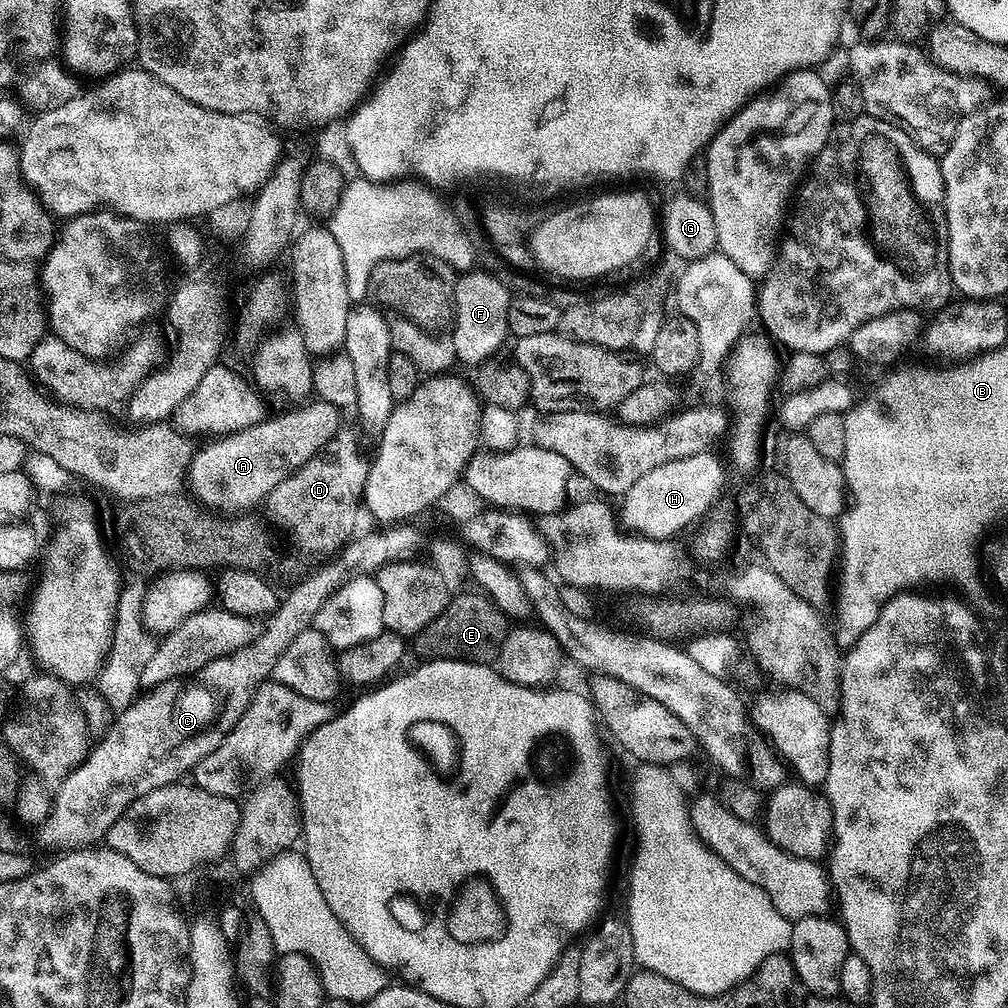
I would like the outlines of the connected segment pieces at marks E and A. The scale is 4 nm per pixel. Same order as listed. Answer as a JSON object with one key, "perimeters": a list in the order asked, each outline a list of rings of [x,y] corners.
{"perimeters":[[[[479,591],[464,592],[461,596],[453,595],[446,610],[430,622],[414,637],[416,652],[425,661],[430,660],[465,660],[471,664],[491,665],[497,659],[499,648],[510,629],[509,617],[498,608],[495,601]]],[[[309,399],[289,412],[269,415],[246,430],[229,432],[213,439],[197,451],[188,467],[187,487],[191,495],[207,509],[220,514],[237,514],[255,509],[256,503],[267,501],[270,490],[293,471],[300,468],[332,439],[341,435],[341,409],[325,400]]]]}

